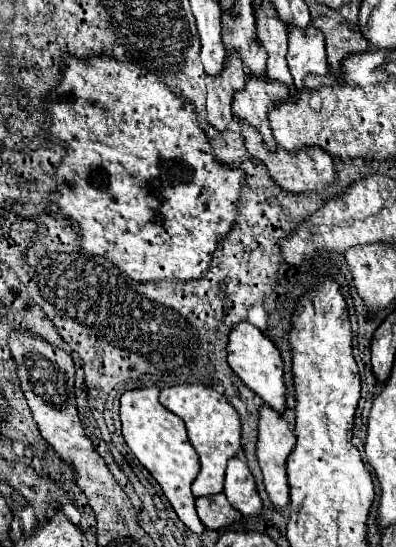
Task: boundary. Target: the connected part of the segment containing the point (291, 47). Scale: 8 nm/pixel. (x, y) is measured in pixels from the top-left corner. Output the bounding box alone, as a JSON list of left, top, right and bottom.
[286,25,330,91]

